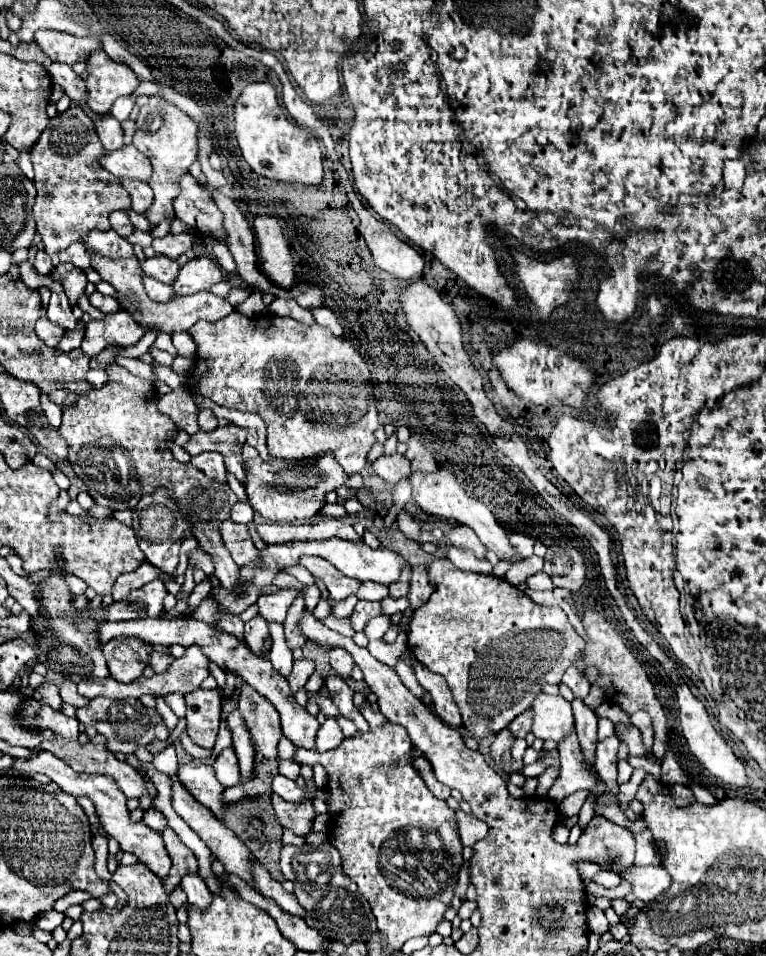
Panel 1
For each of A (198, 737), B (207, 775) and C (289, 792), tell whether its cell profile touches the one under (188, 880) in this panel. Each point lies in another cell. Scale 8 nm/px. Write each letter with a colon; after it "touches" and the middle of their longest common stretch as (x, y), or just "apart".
A: apart
B: apart
C: apart

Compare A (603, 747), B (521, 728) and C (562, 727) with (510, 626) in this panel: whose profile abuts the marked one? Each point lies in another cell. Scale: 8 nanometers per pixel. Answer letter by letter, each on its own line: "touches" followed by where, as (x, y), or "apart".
A: apart
B: touches (517, 716)
C: touches (535, 699)

